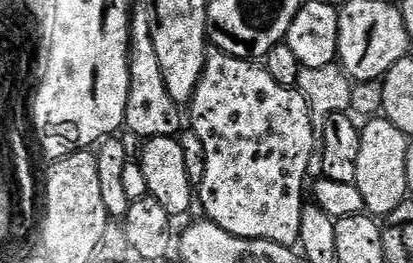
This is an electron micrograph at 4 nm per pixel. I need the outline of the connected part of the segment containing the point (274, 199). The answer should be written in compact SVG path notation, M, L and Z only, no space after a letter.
M214 49L207 54L206 68L196 85L196 93L189 101L188 110L190 110L190 115L188 111L189 130L196 133L196 137L200 139L204 149L203 181L196 187L197 202L199 204L202 202L202 211L206 214L203 216L209 222L220 225L220 229L224 229L236 237L263 239L264 241L272 241L276 245L294 247L300 237L300 217L304 206L304 200L301 199L302 186L306 183L306 175L311 174L310 162L316 154L316 121L310 116L308 101L304 101L300 90L285 87L284 85L276 85L275 79L268 74L261 62L232 57L228 53Z

